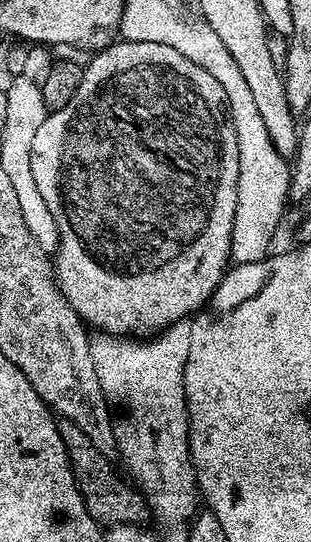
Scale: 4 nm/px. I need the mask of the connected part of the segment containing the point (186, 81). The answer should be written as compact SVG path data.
M118 40L97 51L91 58L94 59L90 63L85 63L76 96L72 96L64 108L49 111L44 124L40 124L40 129L36 131L36 140L32 140L32 177L36 179L52 216L56 216L58 249L52 258L54 279L58 281L60 292L68 304L72 304L87 327L95 326L95 331L104 334L153 336L173 322L189 319L203 309L231 265L234 217L240 209L240 199L236 196L238 137L228 117L226 93L216 76L200 68L200 64L192 64L174 48L165 44Z

